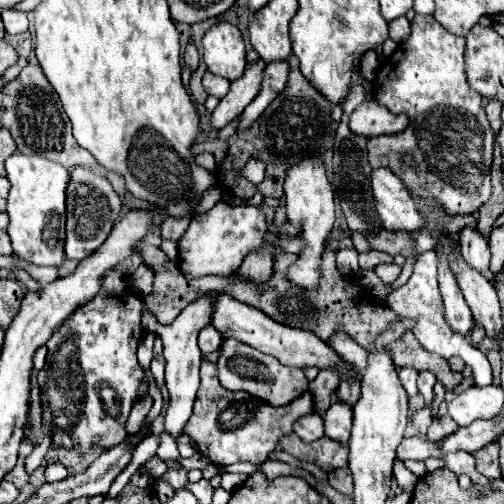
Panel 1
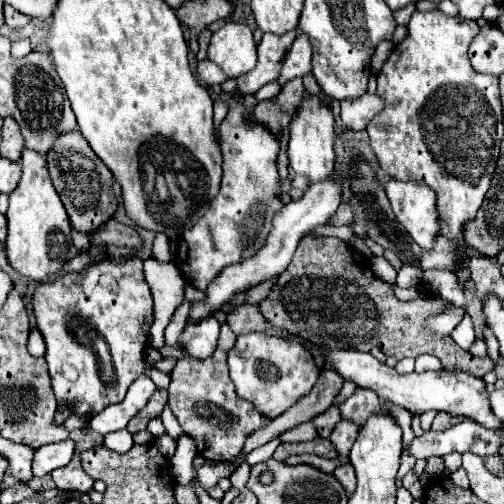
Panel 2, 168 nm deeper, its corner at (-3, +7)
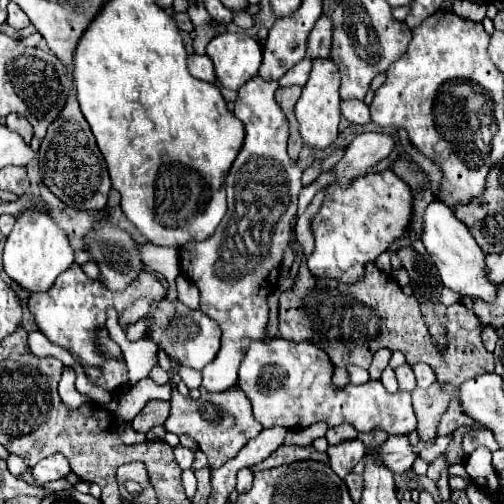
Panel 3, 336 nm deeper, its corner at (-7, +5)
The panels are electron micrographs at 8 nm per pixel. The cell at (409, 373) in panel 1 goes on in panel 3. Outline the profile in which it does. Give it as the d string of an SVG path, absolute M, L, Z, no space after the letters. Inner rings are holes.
M409 364L399 366L399 368L395 370L395 374L397 374L397 382L399 382L399 388L401 388L401 390L411 392L411 390L415 388L415 376L413 376Z

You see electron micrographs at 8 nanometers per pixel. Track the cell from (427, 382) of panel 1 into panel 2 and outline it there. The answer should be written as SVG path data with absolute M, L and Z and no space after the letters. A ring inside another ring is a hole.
M419 356L415 364L415 372L425 372L425 370L441 370L441 362L435 356Z

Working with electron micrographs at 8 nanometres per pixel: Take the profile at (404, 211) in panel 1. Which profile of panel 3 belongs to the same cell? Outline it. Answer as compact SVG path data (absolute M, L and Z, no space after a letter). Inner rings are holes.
M431 202L425 210L423 220L425 220L423 244L441 274L443 286L447 286L449 290L461 296L469 296L473 300L481 298L483 302L493 304L497 300L497 286L489 280L485 266L485 252L477 246L467 226L463 226L463 222L455 218L453 210L449 206L443 206L441 202Z

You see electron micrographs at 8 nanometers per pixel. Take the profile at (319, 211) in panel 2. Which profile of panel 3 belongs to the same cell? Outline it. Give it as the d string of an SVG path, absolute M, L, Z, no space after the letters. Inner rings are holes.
M363 132L347 148L343 160L335 166L337 180L333 184L347 186L355 176L363 176L373 164L387 158L395 146L391 134L385 132Z

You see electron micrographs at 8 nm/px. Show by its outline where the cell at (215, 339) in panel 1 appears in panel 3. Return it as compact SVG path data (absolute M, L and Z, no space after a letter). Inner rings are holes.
M139 298L127 310L121 312L119 324L125 330L129 324L143 320L143 318L149 320L147 338L151 338L157 344L157 348L167 354L169 360L177 360L181 366L203 370L219 352L219 340L221 340L219 324L213 322L201 310L193 310L185 304L181 304L179 300L169 302L167 298L163 298L159 304L153 306L153 302L149 298Z

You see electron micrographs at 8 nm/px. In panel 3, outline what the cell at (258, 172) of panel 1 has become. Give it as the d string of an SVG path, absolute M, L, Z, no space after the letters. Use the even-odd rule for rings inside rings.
M259 76L251 78L243 88L239 88L239 96L235 100L235 116L245 124L245 144L233 162L229 176L227 176L227 214L219 222L217 230L211 238L203 242L189 242L179 250L181 254L181 272L187 276L201 292L201 312L205 312L209 318L213 318L221 326L221 350L213 362L209 362L203 368L203 386L207 392L225 392L237 386L237 370L243 362L245 350L251 342L269 342L267 322L269 322L269 304L267 298L271 292L277 290L277 280L281 276L281 258L283 250L289 246L289 220L297 212L297 196L301 192L301 168L297 162L293 162L287 154L287 138L289 138L289 124L275 102L273 94L279 88L277 80L263 80ZM235 186L239 186L239 200L245 200L239 204L239 214L235 212ZM253 222L253 254L237 254L239 242L243 232L243 224Z

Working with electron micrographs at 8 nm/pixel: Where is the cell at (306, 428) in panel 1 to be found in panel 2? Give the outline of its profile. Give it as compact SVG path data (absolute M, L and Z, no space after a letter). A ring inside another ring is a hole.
M331 406L329 410L325 410L323 414L319 414L319 416L315 416L311 422L315 424L315 428L317 428L317 434L321 436L321 438L329 438L329 434L331 434L331 428L335 428L335 424L341 420L341 414L339 414L339 408L337 406Z

